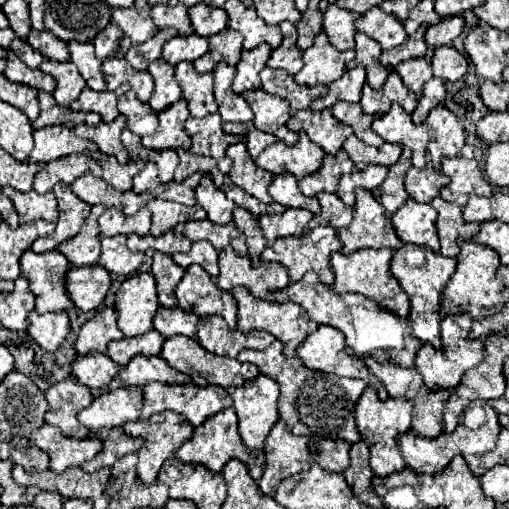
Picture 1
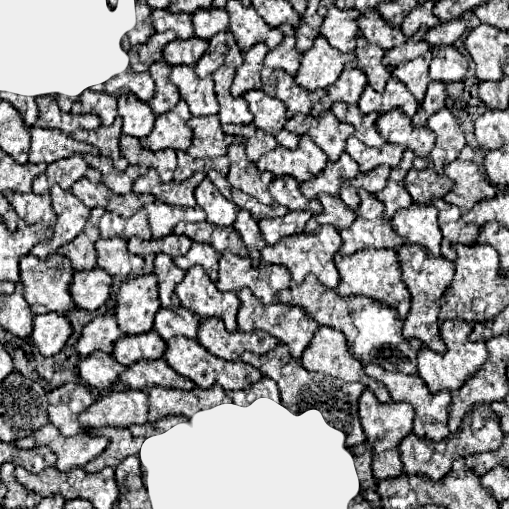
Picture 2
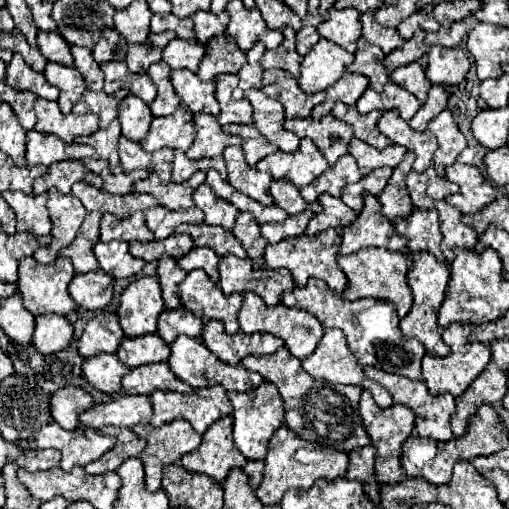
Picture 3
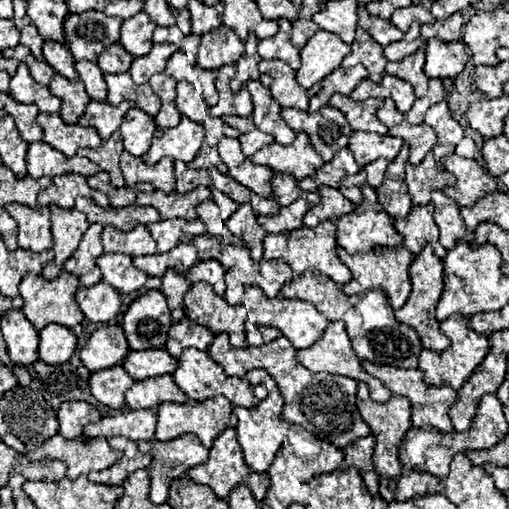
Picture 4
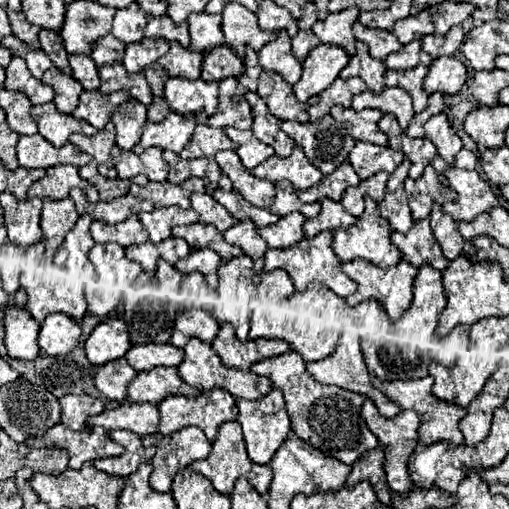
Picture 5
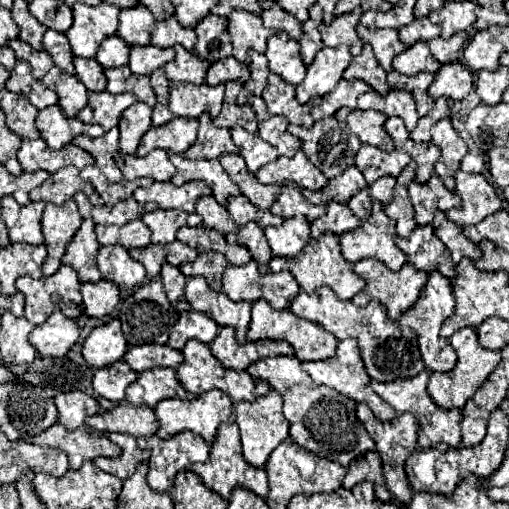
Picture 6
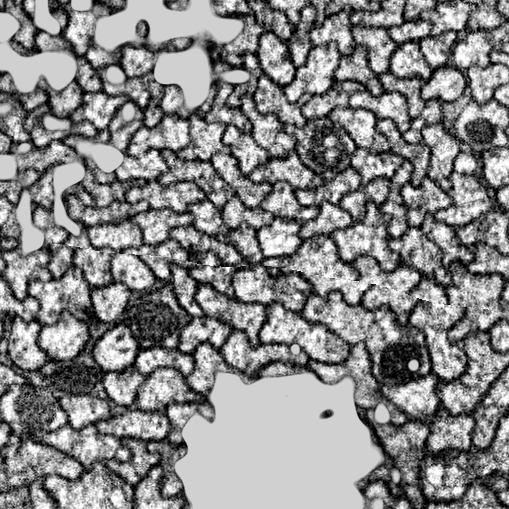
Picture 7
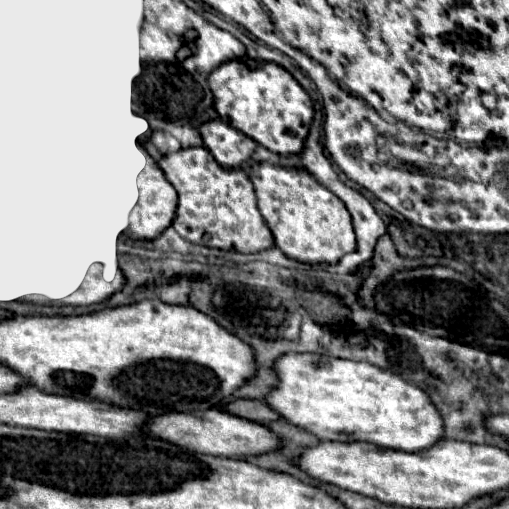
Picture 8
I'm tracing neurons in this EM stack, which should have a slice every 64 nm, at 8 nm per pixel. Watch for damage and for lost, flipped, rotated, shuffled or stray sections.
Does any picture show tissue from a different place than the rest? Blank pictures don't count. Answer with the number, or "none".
8

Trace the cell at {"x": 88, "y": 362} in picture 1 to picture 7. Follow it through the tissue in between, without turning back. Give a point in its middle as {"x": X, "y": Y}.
{"x": 122, "y": 386}

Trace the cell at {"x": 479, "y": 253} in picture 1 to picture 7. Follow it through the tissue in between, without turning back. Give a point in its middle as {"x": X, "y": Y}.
{"x": 472, "y": 297}

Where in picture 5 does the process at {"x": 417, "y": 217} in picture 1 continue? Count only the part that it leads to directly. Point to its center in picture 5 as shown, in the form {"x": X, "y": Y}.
{"x": 420, "y": 246}

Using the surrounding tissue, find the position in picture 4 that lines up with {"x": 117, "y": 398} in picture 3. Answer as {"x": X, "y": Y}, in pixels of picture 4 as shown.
{"x": 120, "y": 409}

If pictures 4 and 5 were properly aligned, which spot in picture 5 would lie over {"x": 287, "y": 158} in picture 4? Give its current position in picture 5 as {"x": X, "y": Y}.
{"x": 286, "y": 168}

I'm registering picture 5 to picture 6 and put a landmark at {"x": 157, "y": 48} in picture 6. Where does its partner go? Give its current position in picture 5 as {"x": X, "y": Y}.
{"x": 153, "y": 47}

